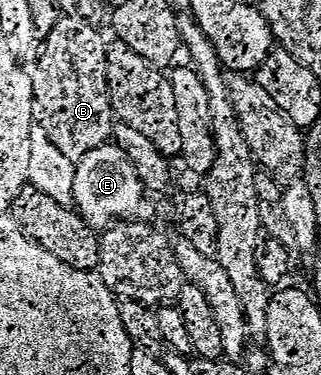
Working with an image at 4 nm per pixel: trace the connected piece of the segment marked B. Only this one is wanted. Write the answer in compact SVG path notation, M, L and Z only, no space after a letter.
M61 17L57 21L53 33L49 33L49 37L42 46L43 52L39 55L39 64L36 65L35 71L32 70L30 72L30 77L33 81L33 117L35 118L35 126L45 129L45 133L49 133L49 141L53 141L53 145L57 145L57 149L61 149L61 153L65 153L65 157L78 161L85 157L85 153L93 153L93 149L108 146L113 139L113 118L111 119L111 111L113 112L113 88L109 85L109 69L107 68L109 43L108 40L103 40L102 33L92 24L83 23L80 19Z

